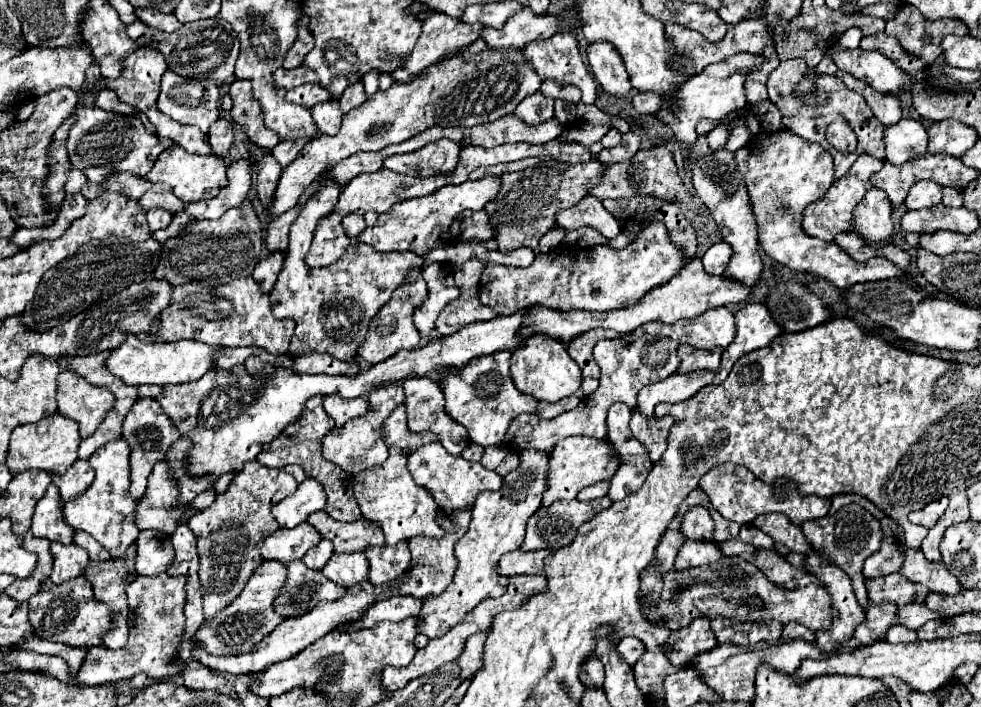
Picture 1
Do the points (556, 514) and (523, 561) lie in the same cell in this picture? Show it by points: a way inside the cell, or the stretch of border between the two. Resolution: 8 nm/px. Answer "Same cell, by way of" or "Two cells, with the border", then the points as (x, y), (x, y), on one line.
Two cells, with the border (520, 548), (522, 550), (525, 550), (526, 552), (541, 549), (548, 549), (552, 552)

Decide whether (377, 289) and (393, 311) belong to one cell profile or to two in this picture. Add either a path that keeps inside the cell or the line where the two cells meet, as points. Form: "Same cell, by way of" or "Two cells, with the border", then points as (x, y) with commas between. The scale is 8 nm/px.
Two cells, with the border (361, 360), (358, 350), (364, 343), (372, 318), (390, 301), (396, 288), (406, 280), (408, 274), (415, 267), (421, 267)

